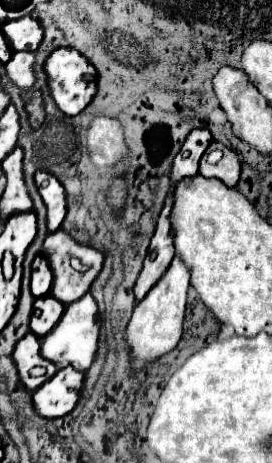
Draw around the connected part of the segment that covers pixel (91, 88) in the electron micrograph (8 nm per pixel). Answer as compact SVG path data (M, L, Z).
M71 47L55 49L47 57L45 71L49 75L51 95L53 95L55 103L57 103L57 107L65 115L79 115L91 103L91 99L97 95L97 71L77 49L71 49Z

